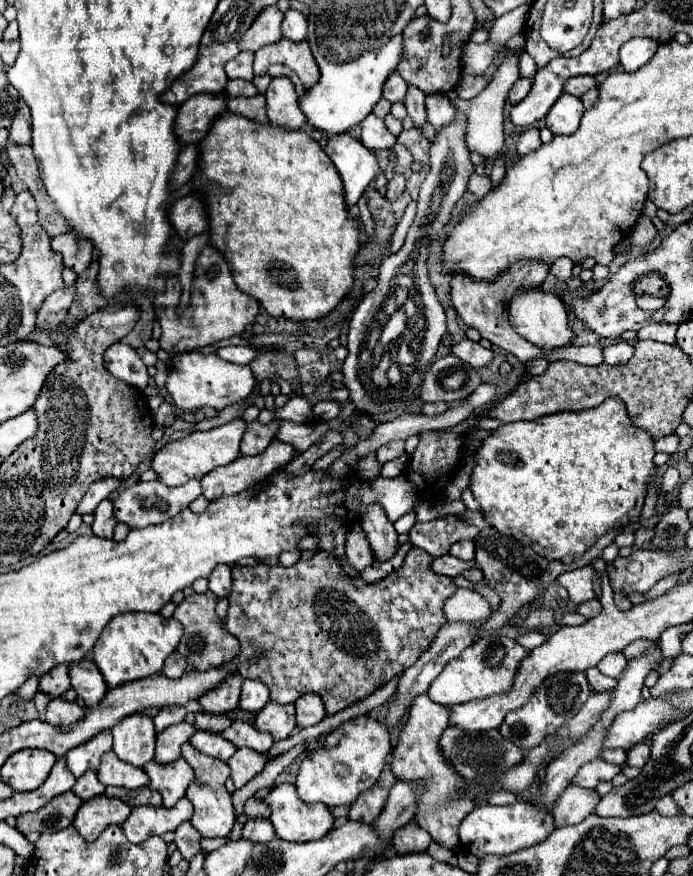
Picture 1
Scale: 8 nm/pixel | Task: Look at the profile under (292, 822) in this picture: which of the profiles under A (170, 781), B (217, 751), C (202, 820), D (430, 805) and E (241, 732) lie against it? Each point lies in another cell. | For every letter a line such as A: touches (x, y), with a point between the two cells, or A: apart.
A: apart
B: apart
C: apart
D: apart
E: apart

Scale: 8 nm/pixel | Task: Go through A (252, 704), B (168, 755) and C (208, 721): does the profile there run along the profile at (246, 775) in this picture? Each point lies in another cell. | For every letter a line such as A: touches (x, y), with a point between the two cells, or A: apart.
A: apart
B: apart
C: apart

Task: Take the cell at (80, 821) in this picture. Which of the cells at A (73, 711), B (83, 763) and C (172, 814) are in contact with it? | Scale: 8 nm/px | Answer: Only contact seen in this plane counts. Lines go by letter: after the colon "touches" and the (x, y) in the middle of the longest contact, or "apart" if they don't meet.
A: apart
B: apart
C: touches (127, 818)

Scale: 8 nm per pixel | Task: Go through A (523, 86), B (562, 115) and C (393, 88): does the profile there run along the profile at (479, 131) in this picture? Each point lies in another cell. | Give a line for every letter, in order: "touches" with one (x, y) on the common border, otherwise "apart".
A: touches (512, 87)
B: apart
C: apart

